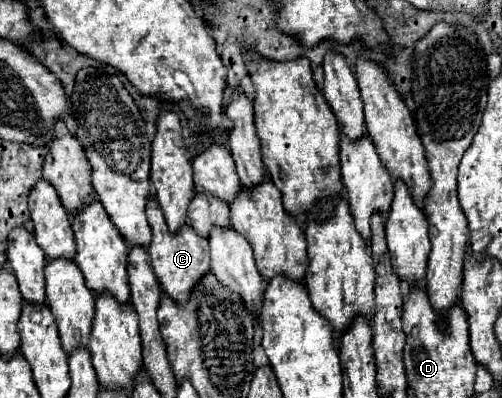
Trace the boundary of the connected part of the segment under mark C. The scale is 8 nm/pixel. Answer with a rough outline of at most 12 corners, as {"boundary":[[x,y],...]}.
{"boundary":[[147,200],[149,252],[163,292],[179,304],[205,272],[209,242],[189,224],[169,232]]}

